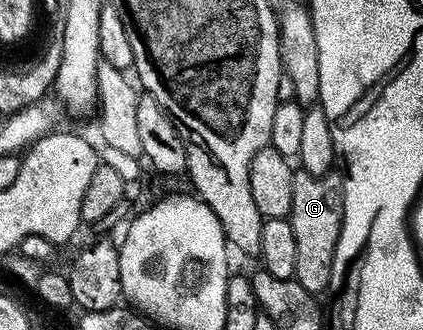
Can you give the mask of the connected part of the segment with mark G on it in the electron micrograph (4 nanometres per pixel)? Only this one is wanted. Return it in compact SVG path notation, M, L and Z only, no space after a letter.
M297 169L293 173L291 185L291 213L288 220L291 229L295 229L295 273L293 278L307 289L307 293L320 296L328 292L331 281L331 265L335 249L339 245L345 200L343 187L333 177L312 175Z

